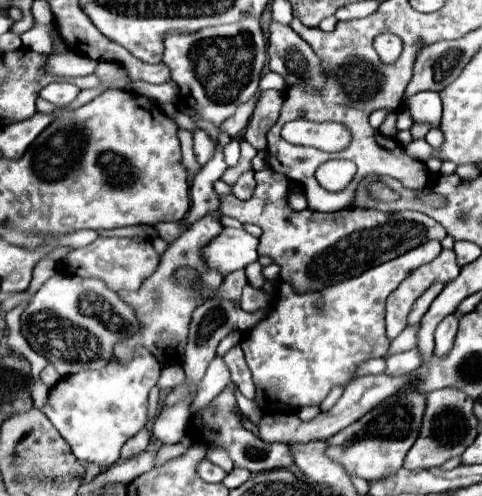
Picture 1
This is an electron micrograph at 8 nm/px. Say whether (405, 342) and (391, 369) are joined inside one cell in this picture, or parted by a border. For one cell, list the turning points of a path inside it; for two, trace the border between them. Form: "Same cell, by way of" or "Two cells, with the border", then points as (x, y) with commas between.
Two cells, with the border (385, 358), (391, 357), (392, 355), (397, 355), (401, 352), (411, 351), (412, 349), (417, 348)

